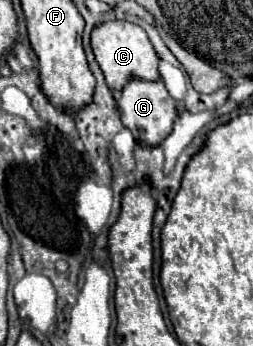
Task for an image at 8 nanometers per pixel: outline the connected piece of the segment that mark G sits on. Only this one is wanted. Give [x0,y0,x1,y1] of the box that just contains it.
[117,80,187,146]

